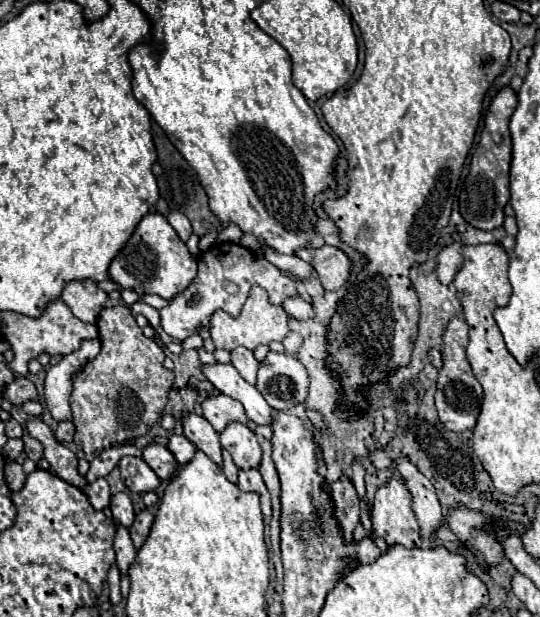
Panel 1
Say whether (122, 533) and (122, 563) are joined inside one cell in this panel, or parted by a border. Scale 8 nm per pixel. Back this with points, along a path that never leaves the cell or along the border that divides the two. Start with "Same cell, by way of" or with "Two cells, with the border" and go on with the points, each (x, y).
Same cell, by way of (125, 553)

